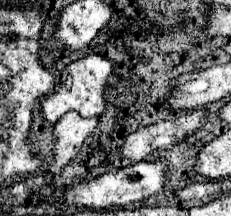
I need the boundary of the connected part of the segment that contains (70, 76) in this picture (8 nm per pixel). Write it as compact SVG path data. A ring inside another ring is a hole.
M100 54L86 56L82 60L68 64L60 76L60 88L56 88L54 94L50 94L42 100L44 122L50 126L56 124L68 110L76 110L82 118L100 116L104 112L104 86L106 86L106 80L110 74L112 74L112 62Z

